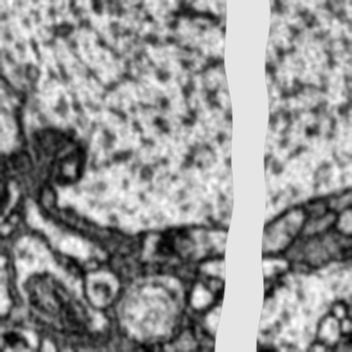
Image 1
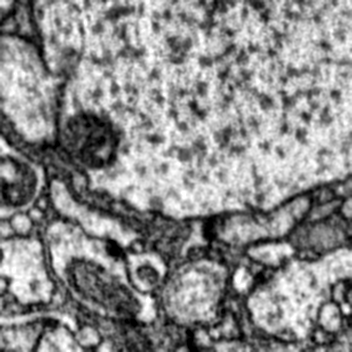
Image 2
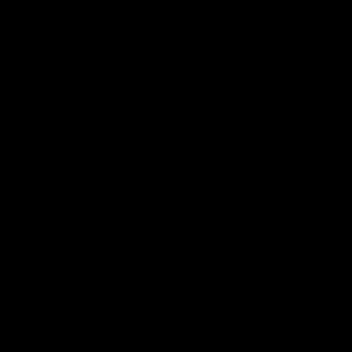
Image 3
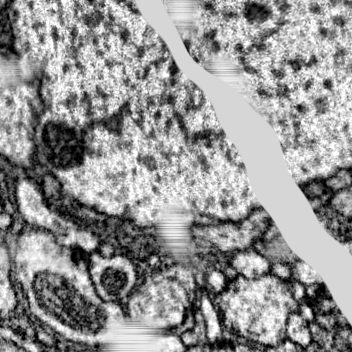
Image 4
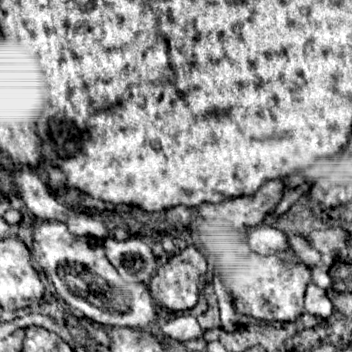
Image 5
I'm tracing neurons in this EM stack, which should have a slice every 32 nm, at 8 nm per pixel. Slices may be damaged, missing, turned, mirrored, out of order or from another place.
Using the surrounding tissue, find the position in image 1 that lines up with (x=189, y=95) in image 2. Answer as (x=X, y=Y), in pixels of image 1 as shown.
(x=153, y=110)

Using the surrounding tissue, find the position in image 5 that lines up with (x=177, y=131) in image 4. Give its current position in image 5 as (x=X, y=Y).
(x=183, y=110)

